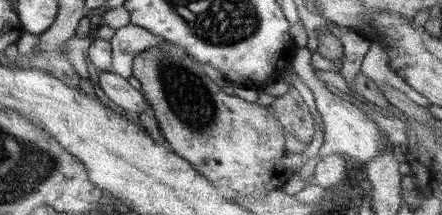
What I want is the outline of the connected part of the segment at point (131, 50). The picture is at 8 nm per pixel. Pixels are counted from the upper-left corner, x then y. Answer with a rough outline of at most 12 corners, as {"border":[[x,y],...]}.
{"border":[[127,24],[109,41],[112,72],[133,76],[136,54],[165,40]]}

